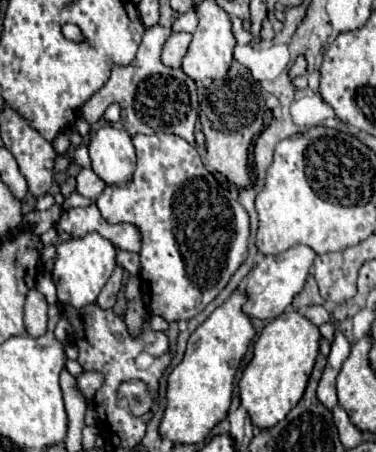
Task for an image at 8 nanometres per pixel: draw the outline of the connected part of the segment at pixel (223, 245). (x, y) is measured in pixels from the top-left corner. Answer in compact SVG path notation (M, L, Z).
M159 132L153 135L137 134L132 138L134 146L136 146L136 172L134 178L128 186L124 186L122 190L104 190L100 194L100 198L96 200L98 210L102 212L102 218L108 222L130 222L136 224L140 234L142 234L142 250L140 250L140 260L142 260L142 272L140 272L140 280L142 280L142 300L146 304L146 308L150 310L150 314L158 314L162 316L166 322L178 322L178 320L190 320L194 318L198 312L202 312L216 296L218 292L222 292L226 288L226 284L230 282L232 274L240 268L240 264L244 264L244 260L248 258L248 238L250 238L250 218L248 212L244 210L244 206L240 206L238 200L224 200L220 196L220 186L216 182L216 178L204 168L202 158L198 154L196 148L192 148L184 138L170 133Z

